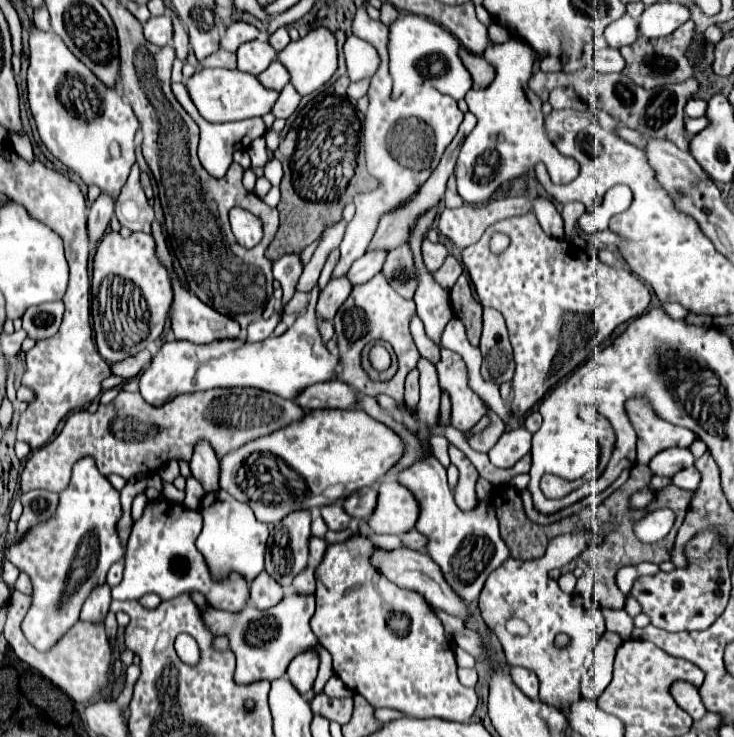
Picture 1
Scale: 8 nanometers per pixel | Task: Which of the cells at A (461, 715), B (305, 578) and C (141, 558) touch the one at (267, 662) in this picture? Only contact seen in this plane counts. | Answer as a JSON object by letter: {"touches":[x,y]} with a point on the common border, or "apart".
{"A":{"touches":[311,619]},"B":{"touches":[301,593]},"C":{"touches":[227,610]}}

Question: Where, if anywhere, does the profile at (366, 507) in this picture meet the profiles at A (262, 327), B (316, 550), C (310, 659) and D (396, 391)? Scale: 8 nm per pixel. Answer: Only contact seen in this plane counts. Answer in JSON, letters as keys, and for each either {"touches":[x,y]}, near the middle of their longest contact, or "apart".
{"A":"apart","B":"apart","C":"apart","D":"apart"}

